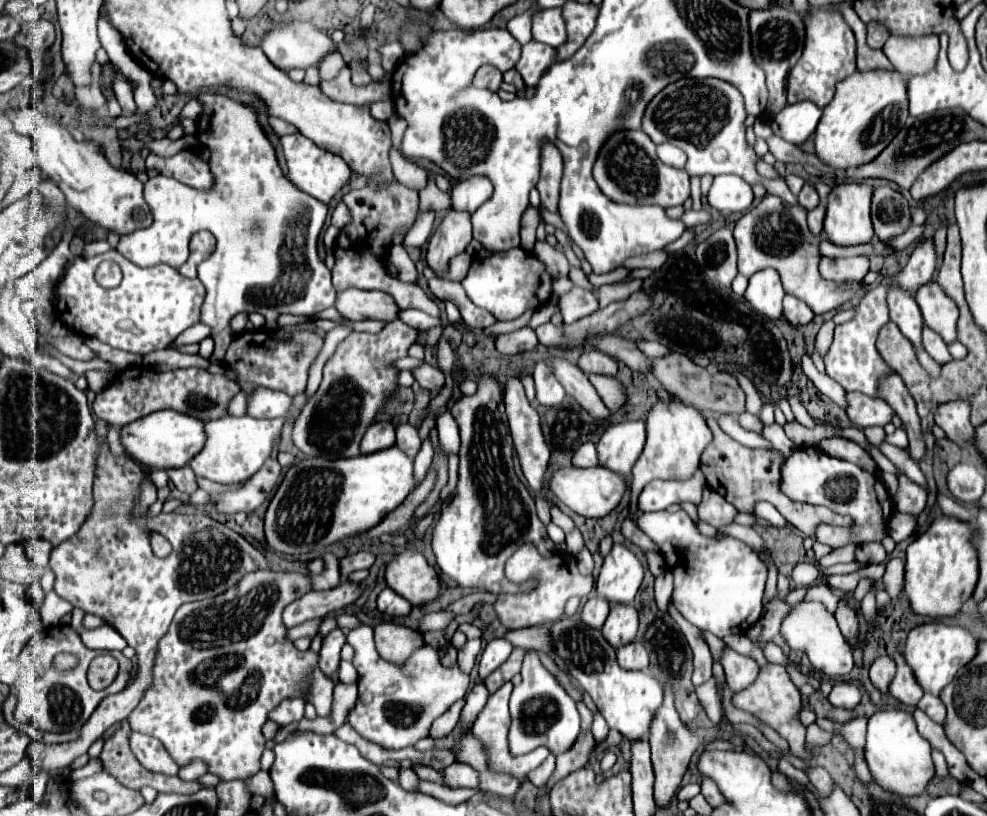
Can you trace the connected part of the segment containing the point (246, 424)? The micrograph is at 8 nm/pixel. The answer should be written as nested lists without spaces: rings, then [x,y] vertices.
[[[223,417],[205,423],[207,441],[203,449],[189,461],[189,467],[197,477],[205,477],[217,483],[239,483],[255,475],[263,467],[267,455],[273,451],[273,443],[279,439],[283,419],[253,419],[253,417]]]

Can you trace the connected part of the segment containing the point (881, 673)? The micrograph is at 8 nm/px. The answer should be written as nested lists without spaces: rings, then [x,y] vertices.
[[[879,657],[869,669],[869,679],[871,683],[885,695],[889,691],[889,683],[895,677],[895,661],[891,657]]]

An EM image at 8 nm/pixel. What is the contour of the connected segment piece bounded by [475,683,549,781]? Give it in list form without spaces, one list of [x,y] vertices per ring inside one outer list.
[[[505,683],[503,687],[499,687],[499,689],[493,693],[493,697],[487,699],[485,709],[479,713],[479,717],[477,717],[477,721],[475,721],[475,737],[477,737],[477,739],[485,745],[485,749],[489,751],[489,765],[491,765],[493,769],[497,769],[497,771],[501,771],[501,773],[509,773],[511,777],[523,781],[529,771],[533,771],[535,767],[539,767],[539,765],[543,763],[543,759],[547,757],[549,751],[547,751],[547,747],[539,747],[539,749],[535,749],[535,751],[531,751],[531,753],[527,753],[527,755],[519,755],[519,757],[513,757],[513,755],[509,753],[509,749],[507,749],[507,713],[509,713],[507,703],[509,703],[511,689],[513,689],[513,685],[511,685],[511,683]]]

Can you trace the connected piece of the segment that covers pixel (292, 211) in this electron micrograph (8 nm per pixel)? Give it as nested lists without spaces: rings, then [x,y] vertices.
[[[199,93],[197,101],[203,105],[203,113],[197,119],[197,139],[211,151],[209,167],[213,173],[213,185],[209,189],[193,189],[172,177],[158,175],[150,178],[145,183],[143,197],[151,207],[153,225],[121,237],[117,251],[139,267],[153,267],[165,263],[178,269],[190,254],[191,235],[195,235],[201,229],[207,229],[217,237],[215,253],[199,265],[199,281],[207,289],[207,297],[201,307],[201,323],[211,327],[211,337],[215,341],[211,363],[223,365],[225,351],[235,337],[229,323],[237,313],[261,313],[265,317],[265,327],[275,339],[289,340],[291,332],[277,325],[277,317],[281,313],[315,315],[335,303],[337,291],[331,285],[331,271],[323,265],[323,261],[317,255],[317,237],[327,217],[327,205],[307,195],[305,191],[299,191],[299,187],[285,177],[285,173],[279,167],[275,147],[267,139],[251,105],[235,101],[223,93]]]

